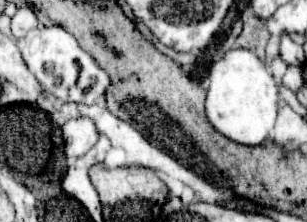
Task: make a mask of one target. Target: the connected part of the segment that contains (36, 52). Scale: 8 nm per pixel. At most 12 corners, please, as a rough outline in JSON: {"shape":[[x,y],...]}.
{"shape":[[60,25],[20,41],[46,91],[70,103],[104,103],[110,83]]}

